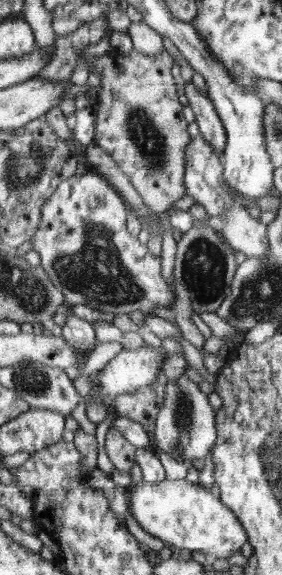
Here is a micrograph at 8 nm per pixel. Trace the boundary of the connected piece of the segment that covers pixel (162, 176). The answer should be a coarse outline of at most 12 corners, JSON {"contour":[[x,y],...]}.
{"contour":[[135,49],[101,75],[93,142],[155,214],[185,196],[174,60]]}

